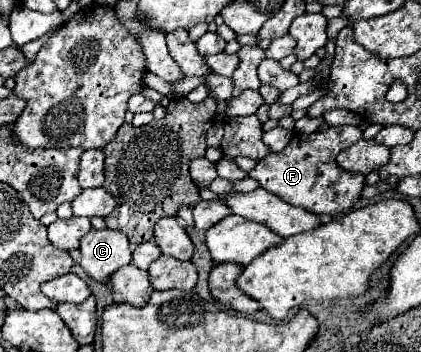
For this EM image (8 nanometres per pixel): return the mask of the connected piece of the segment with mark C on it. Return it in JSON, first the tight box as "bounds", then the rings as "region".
{"bounds":[80,229,132,285],"region":[[[90,229],[90,233],[80,241],[80,267],[90,279],[106,285],[114,271],[132,261],[128,245],[130,243],[124,233],[112,229]]]}

